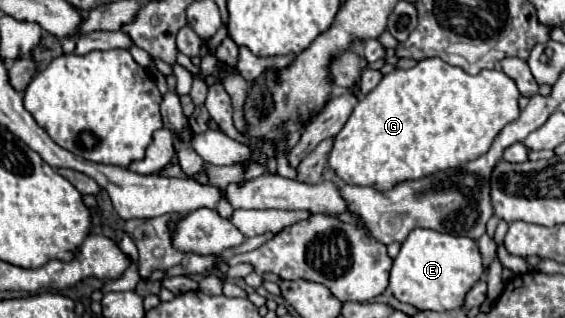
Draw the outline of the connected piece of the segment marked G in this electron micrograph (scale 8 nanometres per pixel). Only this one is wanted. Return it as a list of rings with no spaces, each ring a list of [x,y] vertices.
[[[439,57],[423,59],[413,69],[395,69],[369,95],[359,97],[347,123],[335,135],[329,165],[345,183],[373,185],[379,191],[405,179],[419,179],[435,171],[459,167],[485,155],[499,131],[519,117],[519,97],[515,81],[499,69],[483,69],[477,75],[469,75]]]

